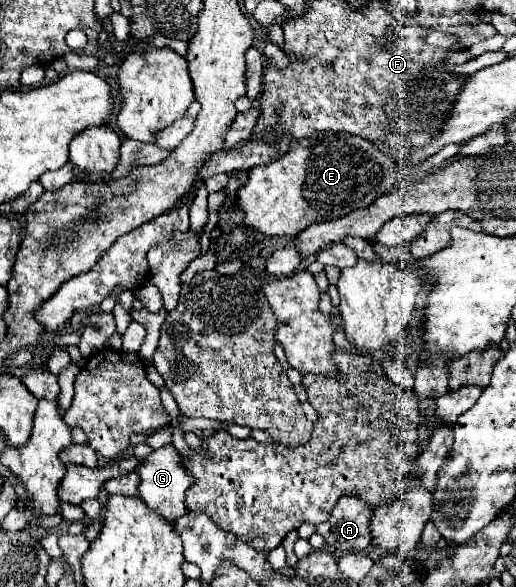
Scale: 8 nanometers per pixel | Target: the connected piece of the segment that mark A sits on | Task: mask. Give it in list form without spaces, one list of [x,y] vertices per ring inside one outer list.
[[[344,495],[330,513],[326,523],[318,525],[318,533],[326,539],[326,547],[340,553],[358,553],[372,545],[370,535],[372,511],[358,497]]]

